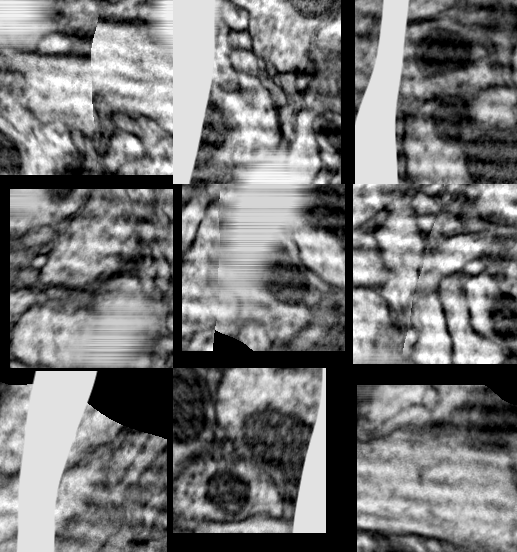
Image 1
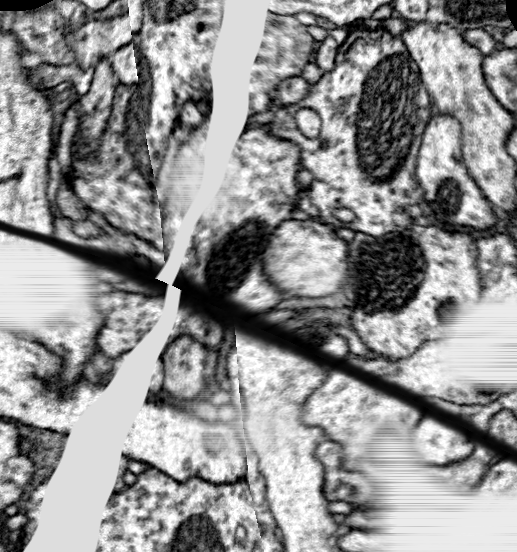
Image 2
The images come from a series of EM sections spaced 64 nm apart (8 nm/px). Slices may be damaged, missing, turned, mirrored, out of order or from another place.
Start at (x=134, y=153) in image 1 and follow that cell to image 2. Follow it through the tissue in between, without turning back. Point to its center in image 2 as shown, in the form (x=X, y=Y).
(x=186, y=368)

